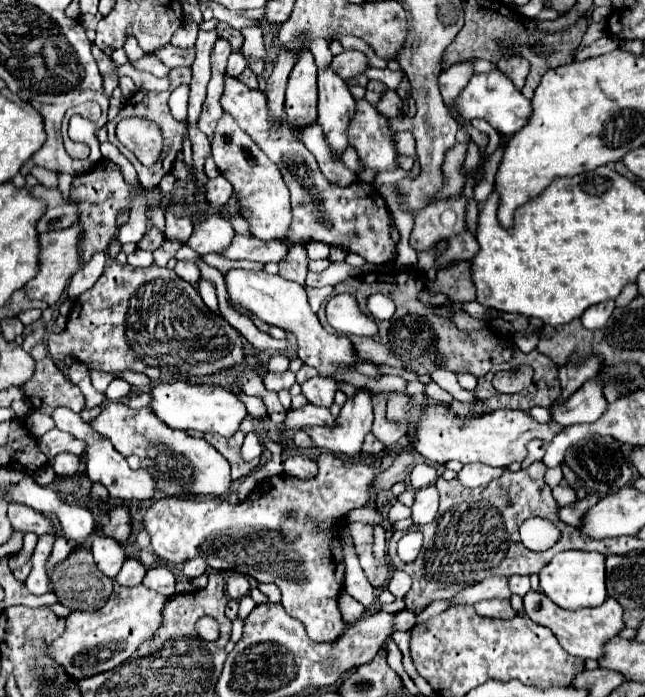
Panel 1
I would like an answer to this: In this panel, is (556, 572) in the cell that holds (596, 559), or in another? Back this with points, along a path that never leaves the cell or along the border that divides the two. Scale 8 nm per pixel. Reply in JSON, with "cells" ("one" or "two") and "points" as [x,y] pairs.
{"cells":"one","points":[[579,569]]}

